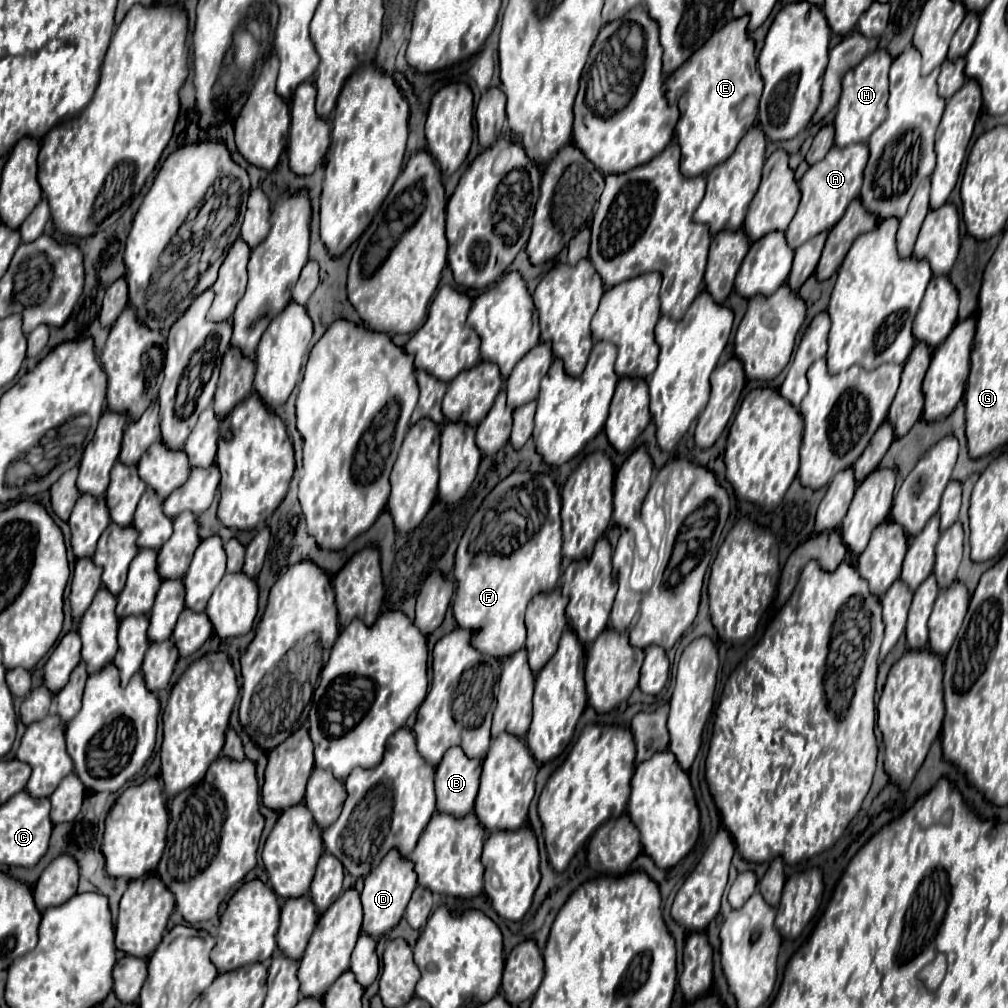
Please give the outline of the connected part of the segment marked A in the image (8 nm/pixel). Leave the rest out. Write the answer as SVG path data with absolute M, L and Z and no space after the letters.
M855 144L855 146L831 146L831 150L825 154L823 160L811 164L803 178L799 180L801 188L801 204L795 212L795 218L785 230L785 238L789 248L799 248L809 238L823 230L831 230L839 218L843 216L847 204L859 196L861 182L863 182L863 170L867 166L869 148L867 144Z

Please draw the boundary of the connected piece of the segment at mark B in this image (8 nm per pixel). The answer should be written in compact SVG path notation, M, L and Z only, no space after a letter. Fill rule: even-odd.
M451 746L435 772L437 810L457 818L471 812L479 788L479 774L481 760L467 758L459 746Z

